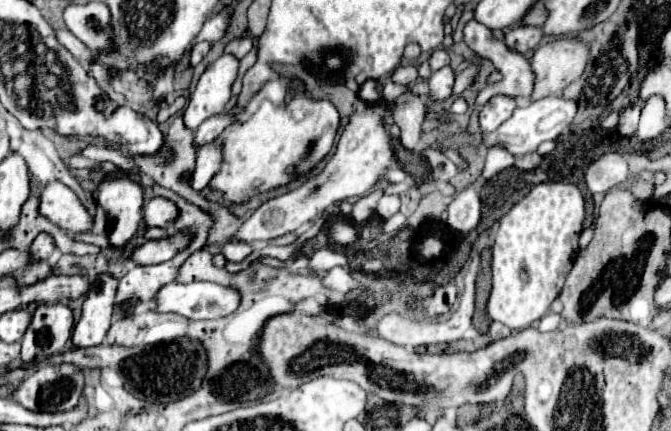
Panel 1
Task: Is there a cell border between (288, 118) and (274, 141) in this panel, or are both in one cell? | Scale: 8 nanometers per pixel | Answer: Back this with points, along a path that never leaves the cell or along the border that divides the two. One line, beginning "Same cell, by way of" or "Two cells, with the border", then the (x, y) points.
Same cell, by way of (286, 131)

